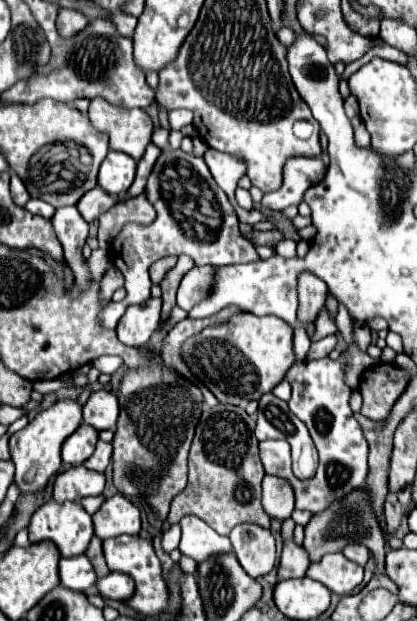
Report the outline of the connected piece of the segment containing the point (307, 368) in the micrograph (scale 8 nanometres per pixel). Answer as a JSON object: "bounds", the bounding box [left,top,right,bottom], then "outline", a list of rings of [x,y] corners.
{"bounds":[260,349,368,515],"outline":[[[348,349],[342,351],[338,359],[324,357],[316,361],[296,361],[286,373],[286,381],[292,385],[292,399],[288,401],[288,405],[292,413],[310,429],[310,435],[320,455],[316,475],[302,481],[292,473],[290,447],[286,441],[260,443],[260,459],[266,473],[292,481],[296,493],[296,509],[310,511],[312,515],[326,511],[332,501],[344,499],[348,493],[362,489],[368,475],[368,441],[364,439],[362,427],[350,409],[352,389],[346,385],[346,357]]]}

